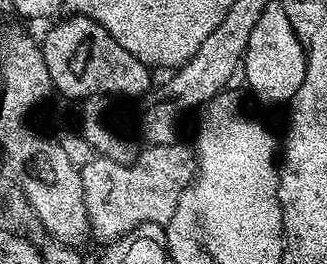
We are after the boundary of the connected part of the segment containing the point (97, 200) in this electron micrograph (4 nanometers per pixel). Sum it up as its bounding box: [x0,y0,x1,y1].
[82,141,196,244]

